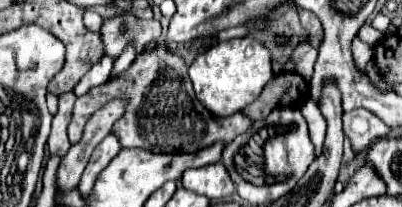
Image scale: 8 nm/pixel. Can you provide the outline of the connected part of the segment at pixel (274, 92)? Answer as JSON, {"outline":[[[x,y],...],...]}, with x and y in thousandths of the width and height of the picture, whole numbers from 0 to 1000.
{"outline":[[[697,353],[657,420],[652,459],[632,498],[622,498],[602,546],[637,585],[667,565],[677,527],[687,527],[692,507],[746,517],[751,478],[761,488],[766,459],[771,459],[766,401],[751,372],[741,372],[736,353]]]}

